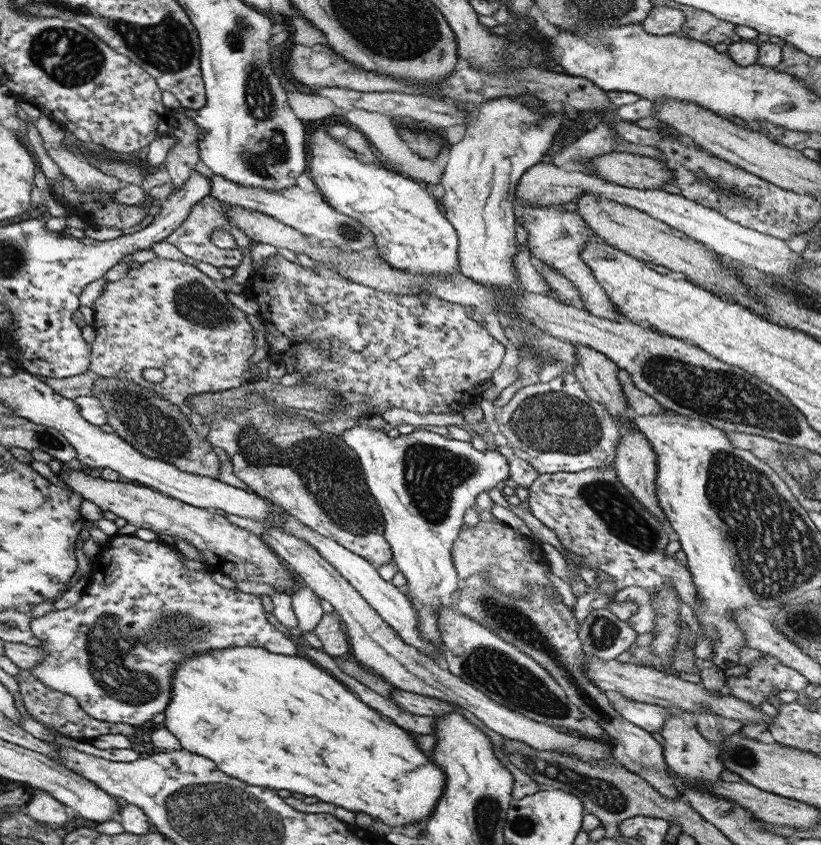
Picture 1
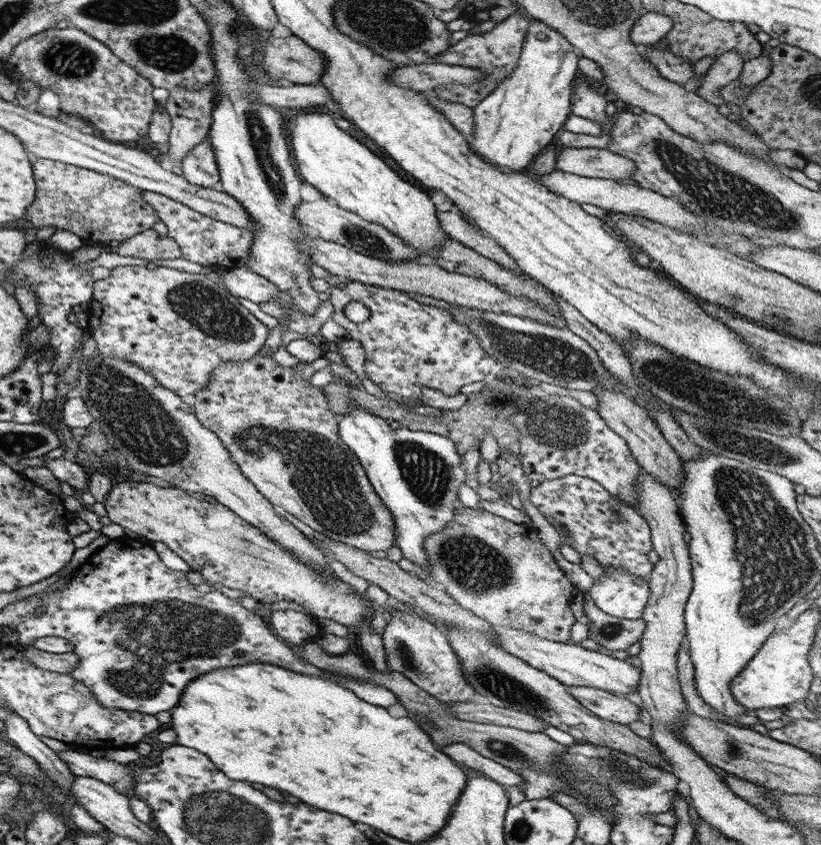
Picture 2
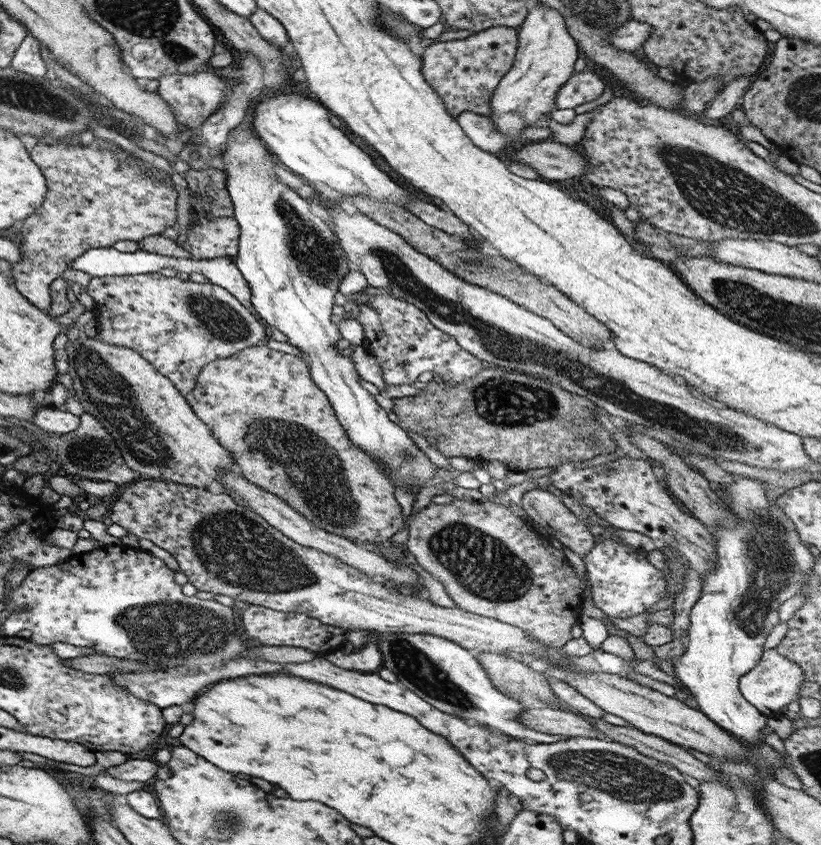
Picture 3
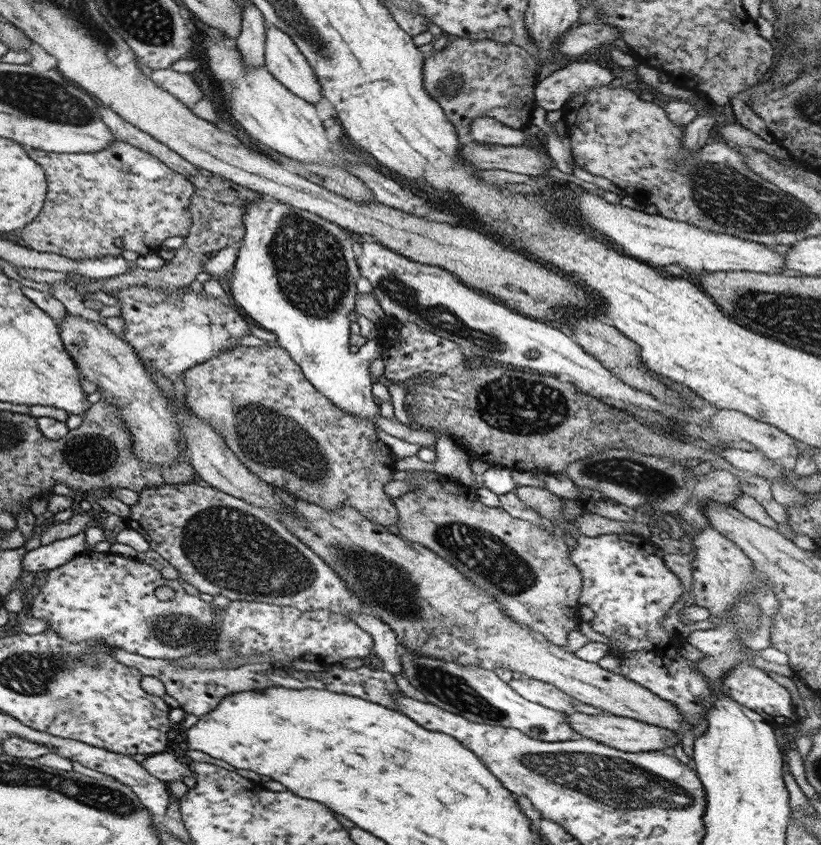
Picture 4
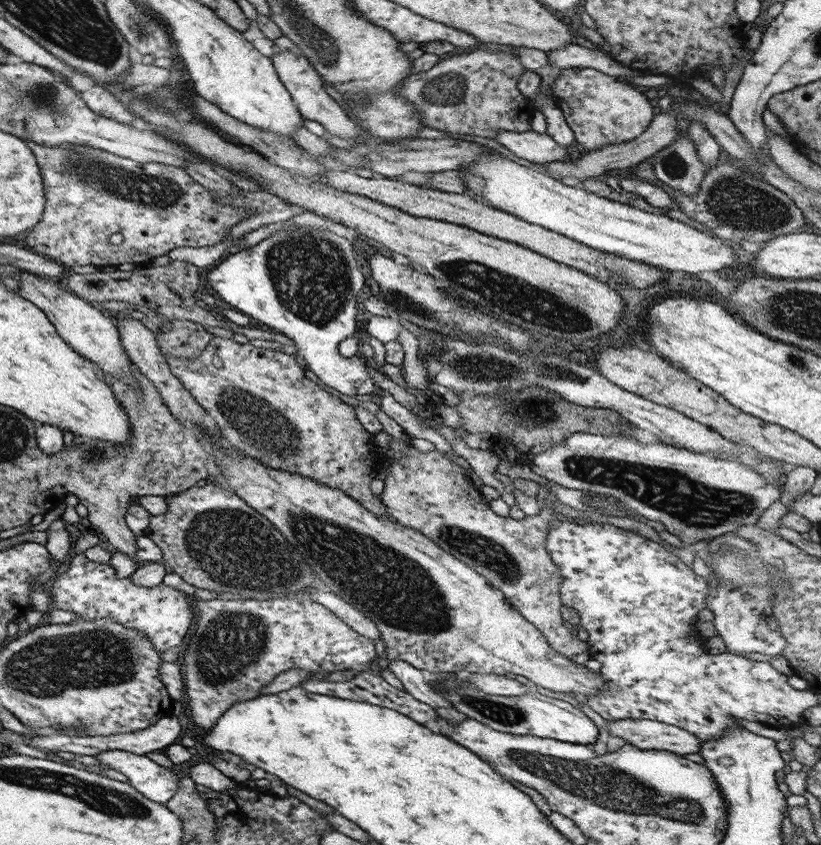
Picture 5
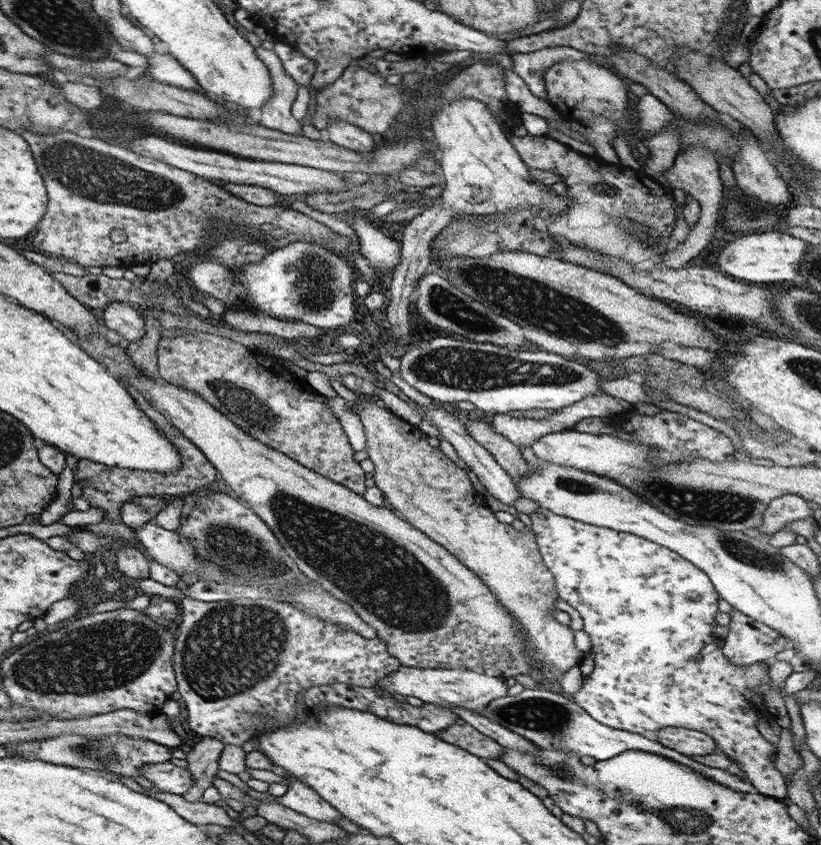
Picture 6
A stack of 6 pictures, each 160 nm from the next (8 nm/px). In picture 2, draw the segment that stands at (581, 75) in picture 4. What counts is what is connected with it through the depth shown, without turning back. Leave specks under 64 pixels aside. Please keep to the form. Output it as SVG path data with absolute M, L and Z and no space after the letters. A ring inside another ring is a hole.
M578 80L570 98L570 112L582 116L585 120L596 122L604 128L611 127L610 116L604 111L606 103L603 95L597 93L589 85L588 80Z

